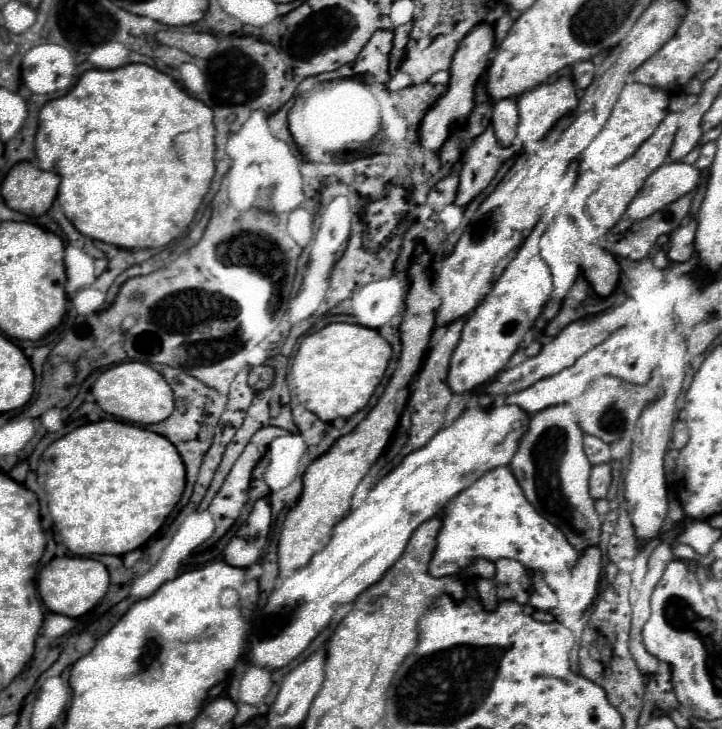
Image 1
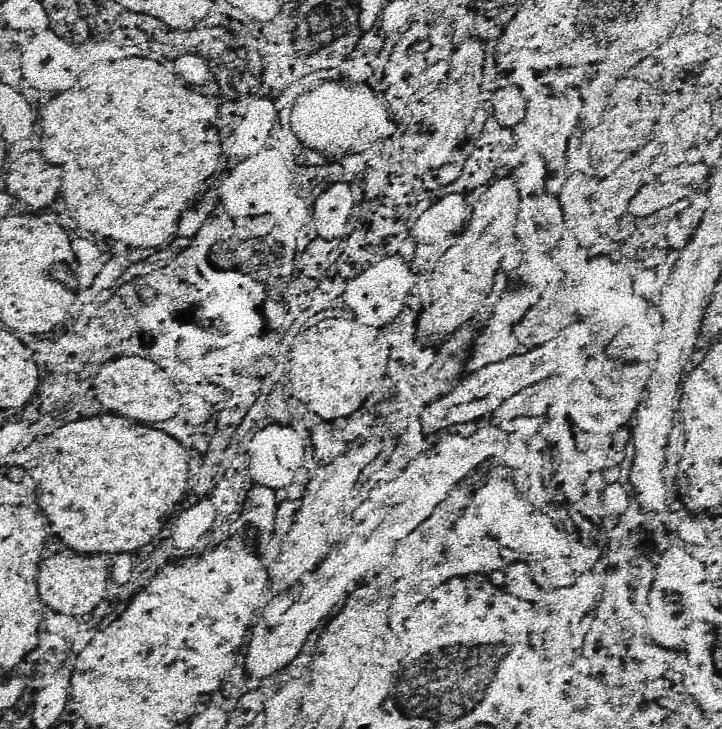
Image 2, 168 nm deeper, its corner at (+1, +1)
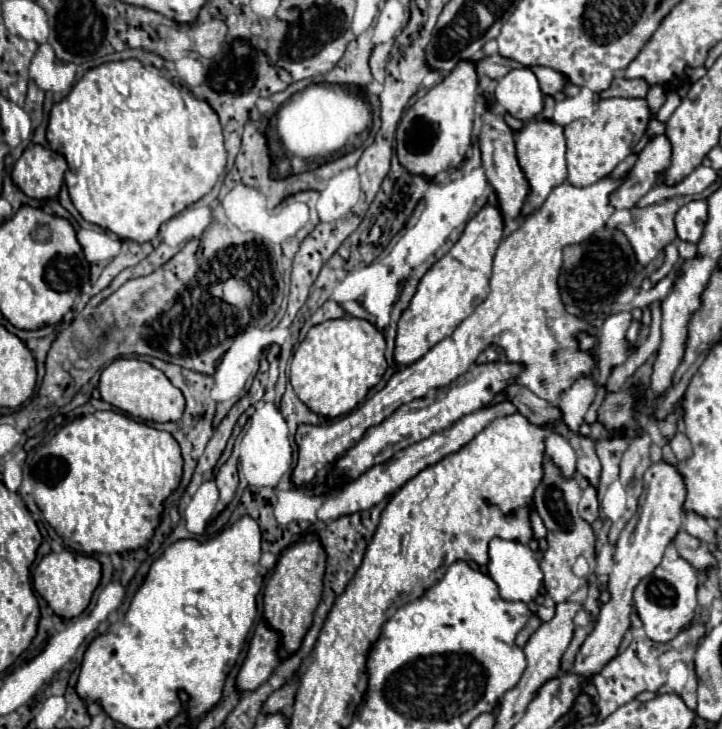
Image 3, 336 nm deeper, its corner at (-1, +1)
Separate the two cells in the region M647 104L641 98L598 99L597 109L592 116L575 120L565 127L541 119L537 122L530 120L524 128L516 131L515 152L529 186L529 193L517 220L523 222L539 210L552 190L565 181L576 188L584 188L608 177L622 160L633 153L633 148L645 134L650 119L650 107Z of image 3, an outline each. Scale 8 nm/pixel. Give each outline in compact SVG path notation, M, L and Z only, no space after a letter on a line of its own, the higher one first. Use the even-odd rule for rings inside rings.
M641 98L598 99L597 109L588 118L580 118L563 127L566 141L567 182L576 188L595 184L633 153L647 130L650 107Z
M541 119L537 122L530 120L524 128L516 131L514 143L519 166L523 170L527 186L529 186L529 193L525 198L523 209L517 217L519 222L523 222L530 214L541 208L541 205L545 203L554 188L567 181L566 141L562 126Z

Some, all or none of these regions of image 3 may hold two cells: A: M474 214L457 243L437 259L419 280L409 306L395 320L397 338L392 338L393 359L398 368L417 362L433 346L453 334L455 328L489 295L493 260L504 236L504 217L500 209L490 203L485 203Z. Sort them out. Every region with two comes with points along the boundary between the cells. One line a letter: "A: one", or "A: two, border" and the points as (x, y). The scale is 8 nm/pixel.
A: one

